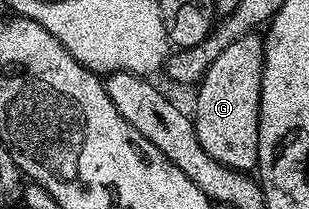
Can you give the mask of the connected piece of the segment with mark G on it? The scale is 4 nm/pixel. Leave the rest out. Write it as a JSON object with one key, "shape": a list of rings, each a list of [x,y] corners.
{"shape":[[[250,33],[237,37],[229,49],[224,49],[217,56],[217,61],[209,65],[202,79],[197,84],[199,92],[195,95],[195,111],[193,122],[197,141],[201,141],[201,149],[226,167],[248,173],[256,170],[259,162],[259,106],[261,105],[261,77],[263,76],[263,39],[258,34]]]}

